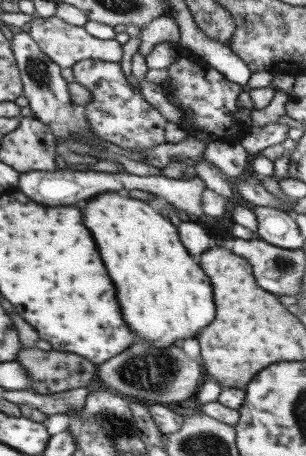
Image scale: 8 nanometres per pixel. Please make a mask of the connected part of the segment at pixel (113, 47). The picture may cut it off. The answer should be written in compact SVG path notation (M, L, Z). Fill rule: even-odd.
M53 16L49 18L36 17L31 21L29 36L35 41L39 50L46 54L59 68L69 69L80 60L102 60L119 63L121 60L121 44L113 39L98 39L91 36L83 27L67 24Z

